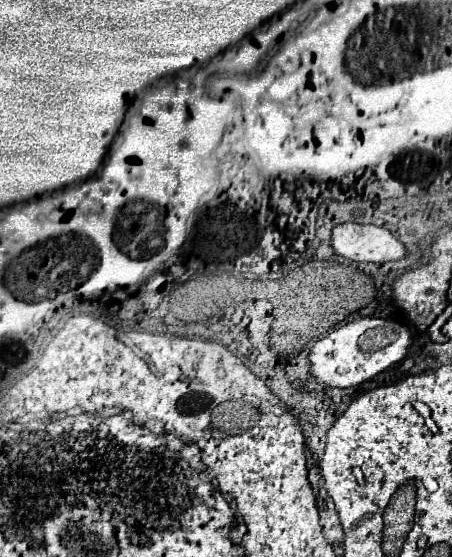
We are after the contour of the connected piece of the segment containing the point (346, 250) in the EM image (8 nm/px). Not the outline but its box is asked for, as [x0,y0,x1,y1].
[332,223,408,263]

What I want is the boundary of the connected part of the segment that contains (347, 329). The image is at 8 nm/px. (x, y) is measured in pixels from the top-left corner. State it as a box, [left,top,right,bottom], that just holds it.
[310,317,412,389]

